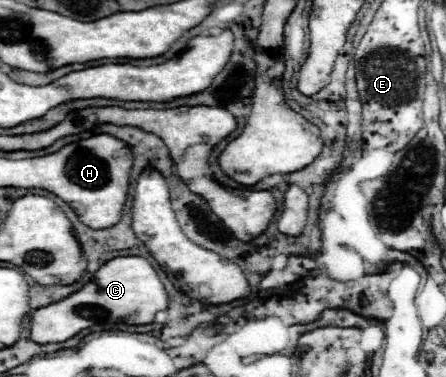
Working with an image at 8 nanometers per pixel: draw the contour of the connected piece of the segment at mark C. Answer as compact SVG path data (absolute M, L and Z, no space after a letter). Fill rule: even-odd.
M119 256L105 262L95 276L77 292L49 306L37 308L31 314L31 340L37 344L65 342L85 328L103 322L125 324L151 324L159 310L169 306L167 292L159 280L155 268L141 256Z

